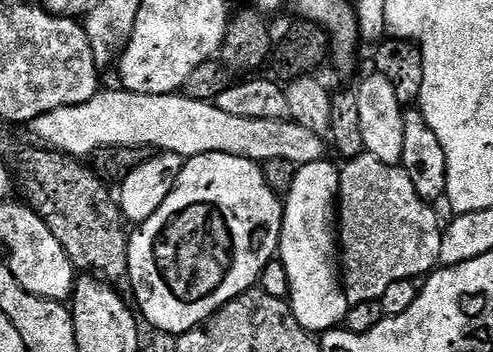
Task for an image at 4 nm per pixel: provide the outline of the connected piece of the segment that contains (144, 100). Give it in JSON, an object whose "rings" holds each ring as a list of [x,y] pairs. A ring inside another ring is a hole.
{"rings":[[[98,90],[91,99],[75,106],[51,110],[31,121],[32,139],[55,152],[89,158],[95,150],[107,146],[131,146],[173,152],[179,157],[201,156],[218,152],[239,158],[266,162],[286,160],[292,166],[326,159],[326,141],[303,130],[292,120],[271,118],[239,118],[217,108],[207,100],[192,100],[184,94],[148,96],[124,90]]]}

